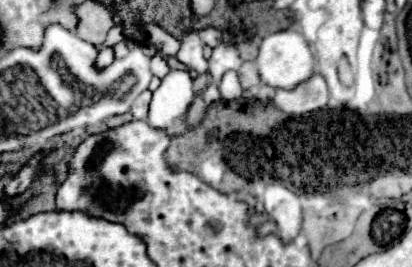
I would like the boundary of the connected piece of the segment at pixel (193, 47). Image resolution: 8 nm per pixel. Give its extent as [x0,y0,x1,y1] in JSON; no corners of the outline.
[176,33,208,75]

